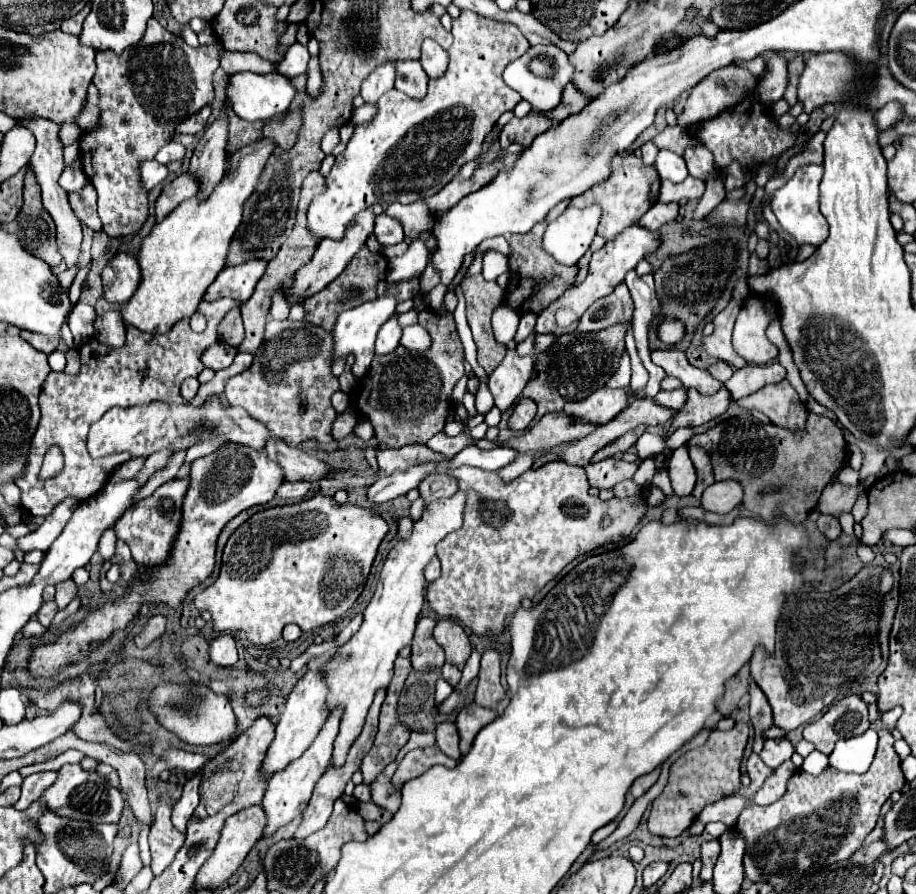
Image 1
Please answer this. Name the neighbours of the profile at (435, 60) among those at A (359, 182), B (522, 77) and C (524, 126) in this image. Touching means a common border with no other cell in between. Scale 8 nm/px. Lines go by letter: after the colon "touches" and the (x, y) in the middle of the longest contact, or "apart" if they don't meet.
A: touches (446, 68)
B: apart
C: apart

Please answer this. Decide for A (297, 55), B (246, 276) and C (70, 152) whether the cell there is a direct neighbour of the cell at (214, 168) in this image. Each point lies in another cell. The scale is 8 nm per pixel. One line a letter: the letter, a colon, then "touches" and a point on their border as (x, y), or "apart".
A: apart
B: apart
C: apart

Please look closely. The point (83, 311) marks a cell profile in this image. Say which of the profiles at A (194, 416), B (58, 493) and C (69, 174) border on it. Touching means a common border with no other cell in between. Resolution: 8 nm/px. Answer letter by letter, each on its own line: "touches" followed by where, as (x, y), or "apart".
A: apart
B: touches (86, 342)
C: apart

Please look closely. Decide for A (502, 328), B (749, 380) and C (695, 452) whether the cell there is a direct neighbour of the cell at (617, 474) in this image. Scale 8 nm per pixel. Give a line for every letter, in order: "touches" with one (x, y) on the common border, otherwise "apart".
A: apart
B: apart
C: apart

